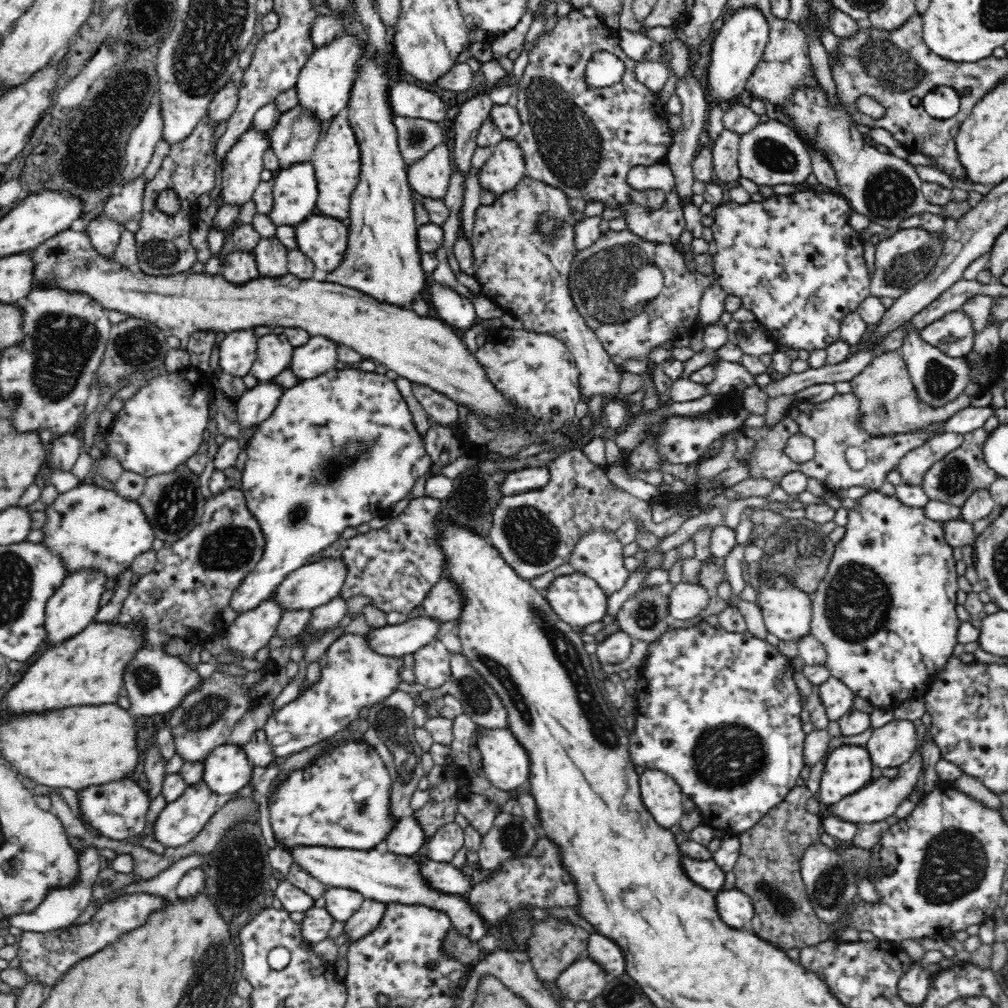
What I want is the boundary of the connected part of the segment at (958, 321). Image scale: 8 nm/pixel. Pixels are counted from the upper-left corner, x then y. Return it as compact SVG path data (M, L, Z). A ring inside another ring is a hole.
M953 311L918 332L922 341L940 349L952 358L964 357L972 351L972 320L962 311Z

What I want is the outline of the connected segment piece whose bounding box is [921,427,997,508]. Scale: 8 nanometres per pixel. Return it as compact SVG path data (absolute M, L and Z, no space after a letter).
M984 427L966 433L964 444L958 450L946 454L925 472L921 487L929 500L938 500L938 502L946 502L950 506L961 508L974 490L989 488L997 476L984 461L983 447L988 434Z

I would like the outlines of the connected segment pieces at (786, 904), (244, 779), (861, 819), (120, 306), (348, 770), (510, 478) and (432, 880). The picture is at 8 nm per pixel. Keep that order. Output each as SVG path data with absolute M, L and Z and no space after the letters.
M805 786L792 788L784 800L751 829L738 835L741 855L733 871L736 876L735 886L750 897L754 907L748 930L783 951L801 949L832 938L833 927L818 919L800 872L800 861L806 849L818 842L821 836L823 816L813 815L805 808L812 796L815 795Z
M228 743L212 750L202 765L203 782L218 796L232 795L247 787L254 767L242 747Z
M921 742L920 747L912 753L910 760L900 765L898 778L896 780L887 780L886 776L881 777L876 782L869 783L865 788L858 790L856 793L850 793L847 797L842 798L836 802L836 804L830 804L826 806L827 815L830 817L836 817L842 821L854 823L854 824L868 824L876 821L884 821L888 816L894 815L894 810L898 808L898 804L916 788L916 782L920 769L923 766L923 756L921 755Z
M64 230L56 237L50 238L32 250L31 255L35 262L34 286L57 284L64 290L80 290L90 294L96 302L100 302L108 310L120 310L134 318L143 318L159 326L167 335L177 336L180 339L179 349L187 351L188 340L196 330L213 330L214 332L231 333L239 330L253 329L255 326L277 326L281 328L299 328L307 330L310 336L320 335L329 338L335 343L344 344L353 348L366 359L384 364L387 370L394 370L398 376L407 378L412 382L426 384L446 394L457 404L466 404L466 408L477 412L487 428L496 428L504 422L506 415L513 415L510 401L490 383L484 369L476 361L463 338L455 334L452 326L440 319L424 317L397 305L379 302L368 294L347 286L332 282L313 279L299 279L292 273L278 278L258 277L254 282L247 282L244 286L232 285L220 275L204 275L204 273L183 272L180 274L163 276L150 276L142 270L133 271L123 268L113 258L106 259L92 247L90 238L84 232Z
M342 741L322 752L282 780L268 798L270 823L276 840L285 848L327 846L329 849L372 850L384 842L399 823L391 811L392 778L376 749L365 742Z
M550 466L525 467L506 474L500 486L500 493L505 497L535 491L548 484L550 479Z
M428 859L418 866L420 867L420 877L428 883L428 887L444 894L462 895L476 883L476 881L468 880L462 871L454 867L452 863L434 862Z

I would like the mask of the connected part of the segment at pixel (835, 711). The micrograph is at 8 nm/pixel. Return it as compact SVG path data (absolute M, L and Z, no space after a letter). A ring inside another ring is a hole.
M831 677L815 690L818 692L821 704L825 707L826 715L830 721L838 721L843 715L852 710L854 693L840 680Z

